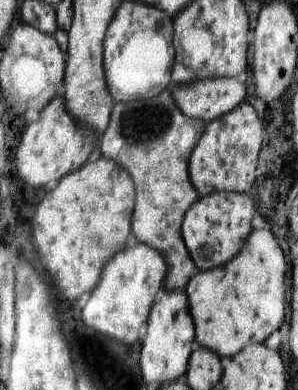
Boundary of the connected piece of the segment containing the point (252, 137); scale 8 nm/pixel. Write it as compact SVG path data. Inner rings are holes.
M244 99L234 110L213 119L205 127L198 143L192 150L188 171L192 185L200 197L212 192L238 192L250 194L254 183L254 171L258 161L258 151L264 143L262 125L254 106Z

